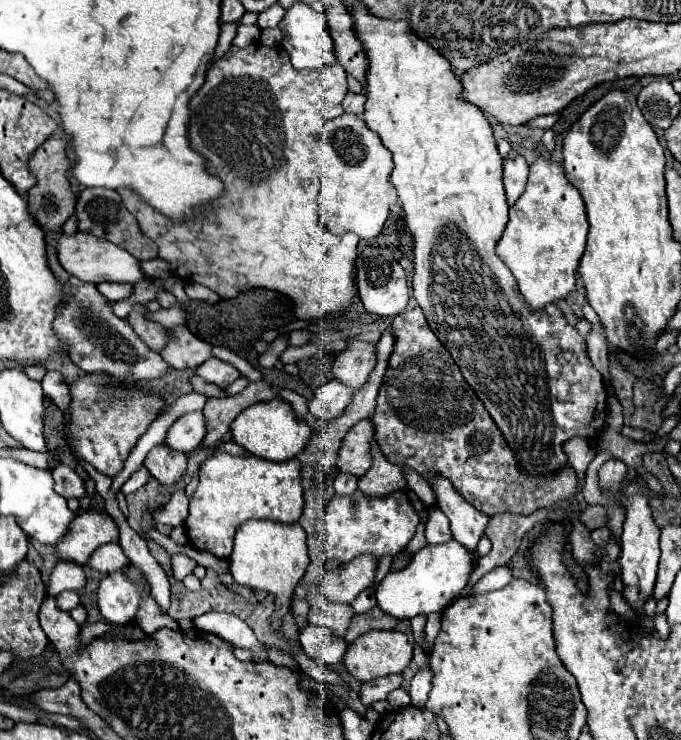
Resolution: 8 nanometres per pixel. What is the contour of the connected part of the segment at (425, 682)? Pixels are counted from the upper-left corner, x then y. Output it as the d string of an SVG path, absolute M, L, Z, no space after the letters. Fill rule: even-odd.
M425 668L425 670L419 670L411 680L411 686L409 686L411 704L423 708L427 702L429 690L431 690L431 668Z

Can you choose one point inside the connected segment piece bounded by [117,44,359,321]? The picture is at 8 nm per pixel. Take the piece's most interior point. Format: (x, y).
(255, 120)

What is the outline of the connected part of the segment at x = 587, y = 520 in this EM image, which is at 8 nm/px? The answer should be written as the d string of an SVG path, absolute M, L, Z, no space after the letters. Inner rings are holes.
M589 506L585 512L581 512L579 520L589 528L589 530L597 530L603 528L607 522L607 512L601 506Z

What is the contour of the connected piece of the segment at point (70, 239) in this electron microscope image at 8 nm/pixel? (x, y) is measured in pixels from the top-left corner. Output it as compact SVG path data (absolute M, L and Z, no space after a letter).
M75 232L75 234L61 234L57 240L57 260L59 264L75 278L83 280L83 282L93 282L93 284L101 284L101 282L129 282L135 284L139 282L143 276L141 268L139 268L139 260L131 258L131 254L119 246L115 246L113 242L103 242L101 238L95 238L93 234L87 232Z

